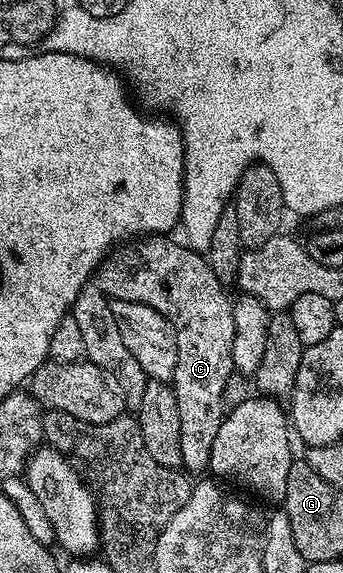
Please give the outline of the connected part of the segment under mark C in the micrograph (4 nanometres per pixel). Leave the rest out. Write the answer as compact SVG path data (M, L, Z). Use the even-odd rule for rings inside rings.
M152 235L136 240L126 247L116 248L114 252L103 258L103 263L99 266L93 281L109 299L145 303L153 307L174 329L177 343L177 367L173 378L173 388L177 395L177 411L181 411L182 468L191 474L208 468L209 455L213 451L213 439L217 439L217 431L221 431L221 423L225 416L222 396L226 381L235 367L233 311L231 310L233 301L230 296L227 298L223 294L226 293L225 287L219 282L217 275L213 275L206 256L192 249L182 240L179 242L170 241L171 239L167 235Z

